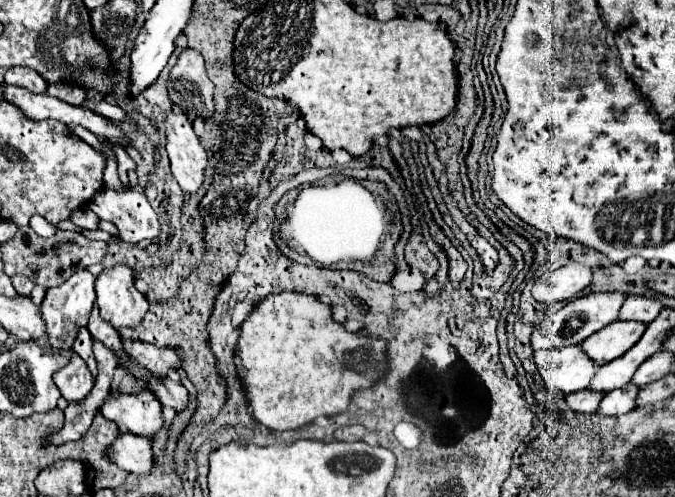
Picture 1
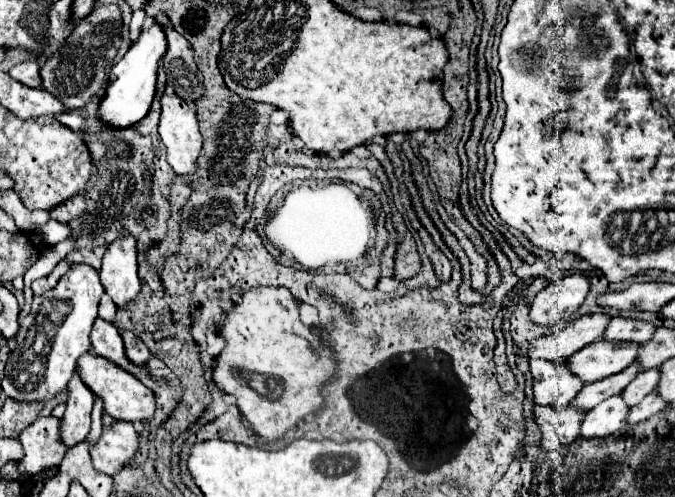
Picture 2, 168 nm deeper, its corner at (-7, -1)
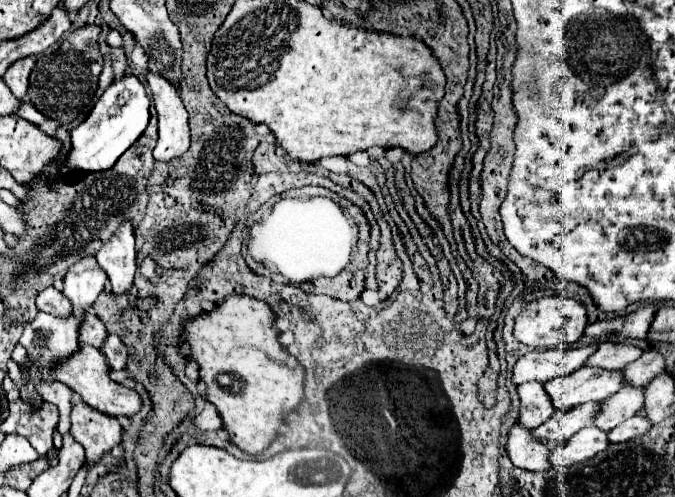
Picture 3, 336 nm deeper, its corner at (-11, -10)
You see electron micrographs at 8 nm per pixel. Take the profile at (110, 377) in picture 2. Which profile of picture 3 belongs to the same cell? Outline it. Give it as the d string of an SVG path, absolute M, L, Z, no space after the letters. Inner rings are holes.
M82 345L80 351L74 357L70 357L60 367L54 367L52 377L56 381L62 381L64 385L72 387L90 407L94 407L96 411L100 411L104 415L130 417L130 415L136 415L142 409L142 397L134 389L128 389L128 387L110 379L110 363L108 363L106 355L98 349L94 349L94 347Z

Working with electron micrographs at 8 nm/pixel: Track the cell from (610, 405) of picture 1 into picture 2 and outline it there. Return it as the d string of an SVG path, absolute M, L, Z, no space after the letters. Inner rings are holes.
M612 396L584 416L580 438L608 438L626 426L626 418L628 406L624 406L624 400L620 396Z

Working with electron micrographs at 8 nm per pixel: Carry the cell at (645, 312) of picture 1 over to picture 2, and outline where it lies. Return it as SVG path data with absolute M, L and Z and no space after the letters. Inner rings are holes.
M616 316L610 320L602 338L606 342L636 342L636 344L640 344L640 342L648 342L648 338L652 338L654 332L656 332L656 326L650 322Z

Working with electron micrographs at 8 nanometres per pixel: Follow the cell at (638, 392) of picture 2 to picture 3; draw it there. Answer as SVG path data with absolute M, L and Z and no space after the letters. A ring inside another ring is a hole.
M626 385L616 395L602 401L602 411L596 417L594 425L604 431L612 431L622 421L642 413L642 407L644 407L644 391L640 387Z

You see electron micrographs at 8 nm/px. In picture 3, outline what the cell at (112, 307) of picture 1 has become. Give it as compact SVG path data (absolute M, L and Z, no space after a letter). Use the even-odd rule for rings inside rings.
M124 223L116 235L96 253L96 261L108 275L114 295L122 295L124 291L132 289L136 273L136 247L130 223Z

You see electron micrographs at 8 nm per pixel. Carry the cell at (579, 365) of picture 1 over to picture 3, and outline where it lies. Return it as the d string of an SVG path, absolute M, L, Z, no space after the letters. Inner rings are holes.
M528 381L524 385L518 385L518 393L520 393L520 419L518 419L518 423L522 423L528 429L538 427L556 411L552 407L552 399L548 399L548 391L544 391L542 383Z

